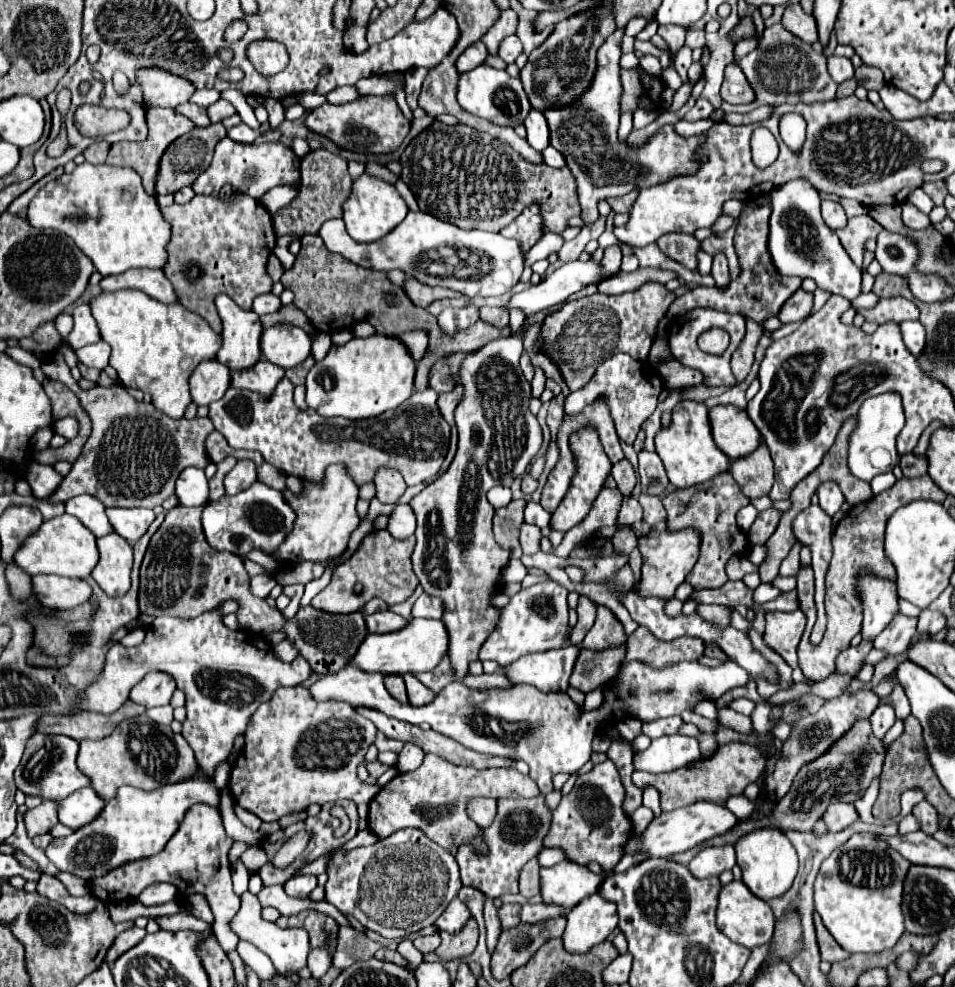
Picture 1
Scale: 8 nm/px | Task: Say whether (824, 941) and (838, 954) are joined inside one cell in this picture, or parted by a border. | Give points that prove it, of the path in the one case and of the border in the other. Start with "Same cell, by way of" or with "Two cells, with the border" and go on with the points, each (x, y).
Same cell, by way of (827, 952)

